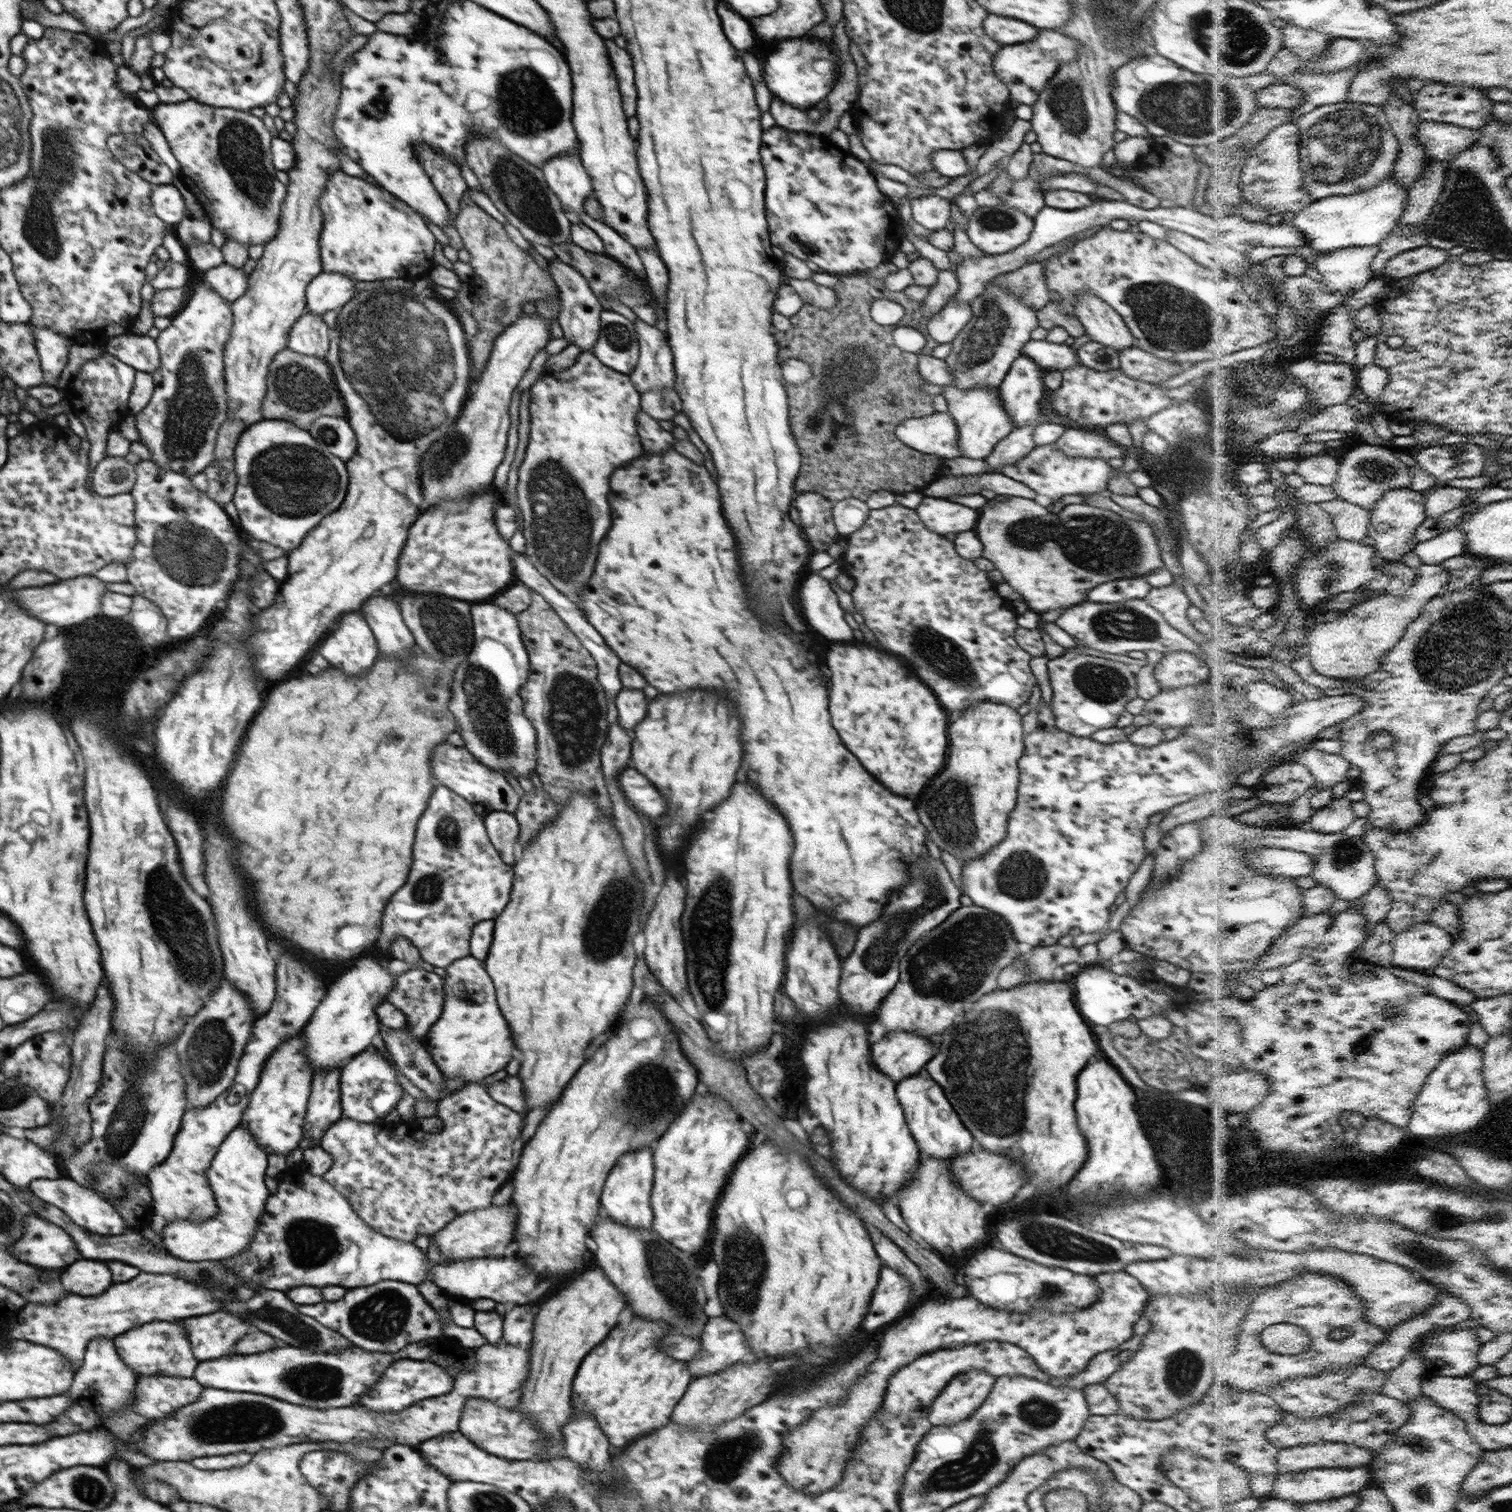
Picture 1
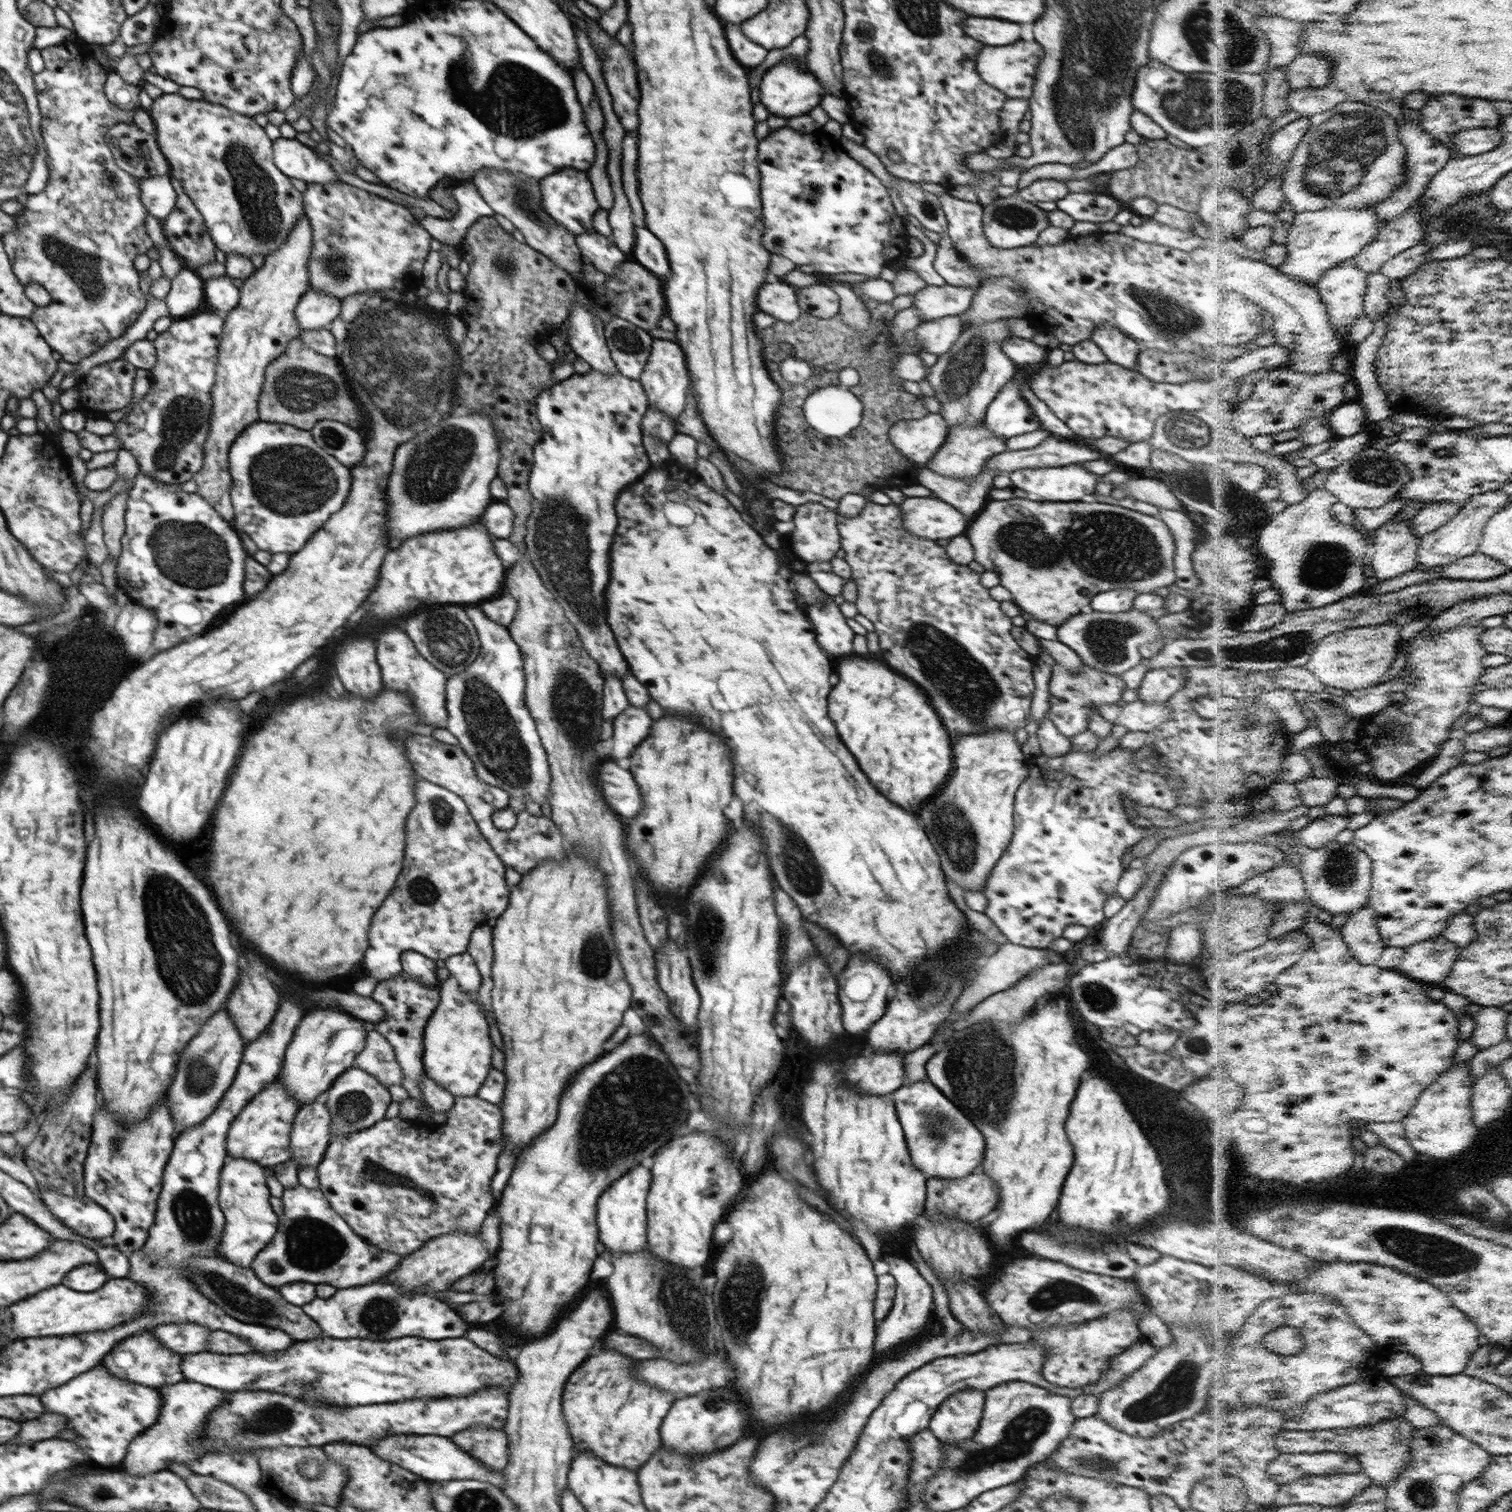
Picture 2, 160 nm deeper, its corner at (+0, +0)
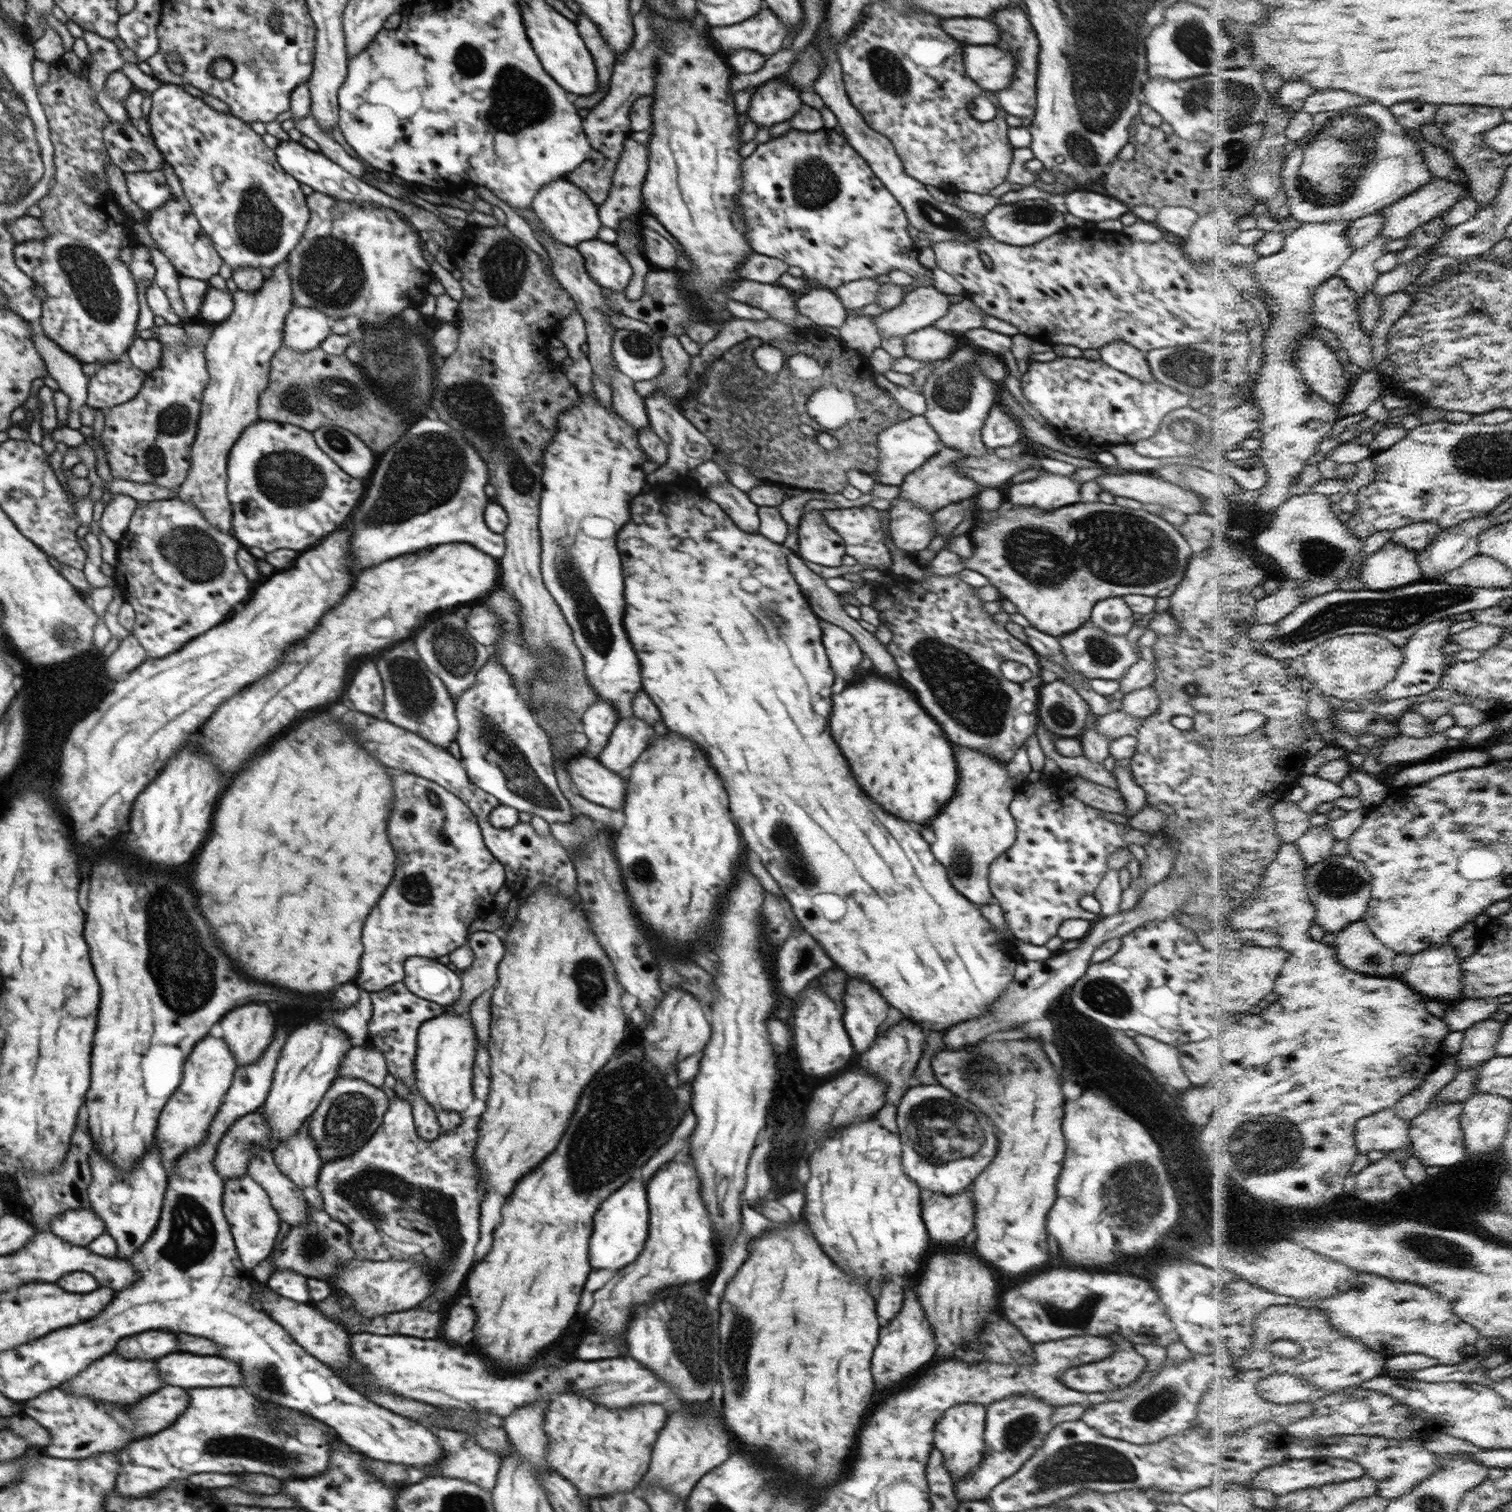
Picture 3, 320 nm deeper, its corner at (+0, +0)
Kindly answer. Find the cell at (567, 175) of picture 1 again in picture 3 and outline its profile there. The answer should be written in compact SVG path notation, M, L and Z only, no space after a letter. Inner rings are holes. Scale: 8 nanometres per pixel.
M564 178L553 181L538 191L530 207L541 220L547 235L554 241L570 247L577 247L581 242L596 239L603 225L599 221L599 207L588 198L587 194L580 191L578 186Z

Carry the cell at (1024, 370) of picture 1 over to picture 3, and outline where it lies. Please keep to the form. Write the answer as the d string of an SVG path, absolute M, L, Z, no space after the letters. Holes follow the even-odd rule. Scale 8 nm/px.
M998 402L990 410L981 431L982 442L992 452L1000 447L1010 447L1024 438L1020 422L1005 406Z

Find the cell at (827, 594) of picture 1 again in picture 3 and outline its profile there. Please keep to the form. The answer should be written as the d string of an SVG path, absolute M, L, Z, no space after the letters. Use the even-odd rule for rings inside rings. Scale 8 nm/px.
M828 622L822 629L822 642L834 675L844 682L854 682L863 656L856 639L843 628Z

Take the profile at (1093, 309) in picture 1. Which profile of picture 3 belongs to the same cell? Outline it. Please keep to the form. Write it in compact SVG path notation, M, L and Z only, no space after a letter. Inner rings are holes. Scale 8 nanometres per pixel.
M1115 340L1099 348L1101 359L1112 368L1142 382L1154 380L1146 352L1134 348L1121 340Z

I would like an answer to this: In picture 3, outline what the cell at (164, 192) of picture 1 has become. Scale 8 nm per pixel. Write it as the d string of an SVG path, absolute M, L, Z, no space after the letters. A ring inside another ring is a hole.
M161 170L125 173L130 198L144 211L160 208L171 195Z

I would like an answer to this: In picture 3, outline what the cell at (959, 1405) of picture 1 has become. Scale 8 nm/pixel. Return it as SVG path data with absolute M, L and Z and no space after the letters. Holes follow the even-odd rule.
M956 1404L956 1407L944 1412L934 1429L933 1446L944 1455L945 1467L952 1476L953 1483L962 1481L964 1476L973 1471L984 1456L986 1407L982 1404Z

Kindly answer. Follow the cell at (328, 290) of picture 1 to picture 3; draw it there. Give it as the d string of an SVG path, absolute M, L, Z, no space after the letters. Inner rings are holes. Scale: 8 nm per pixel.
M293 305L285 318L284 345L298 352L314 350L331 335L331 325L319 309Z

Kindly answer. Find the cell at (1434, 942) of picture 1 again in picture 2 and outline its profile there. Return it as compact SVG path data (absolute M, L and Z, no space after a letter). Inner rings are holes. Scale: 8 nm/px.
M1441 935L1408 947L1400 971L1416 981L1445 988L1462 951Z

